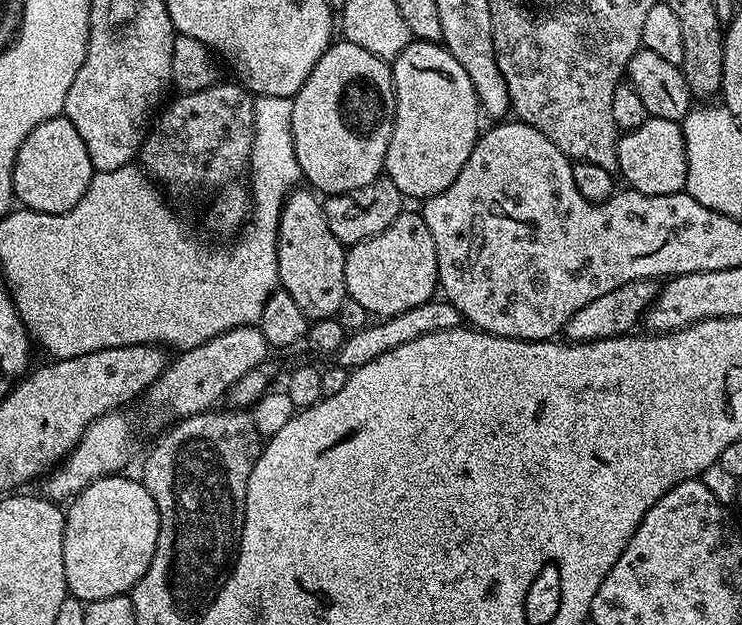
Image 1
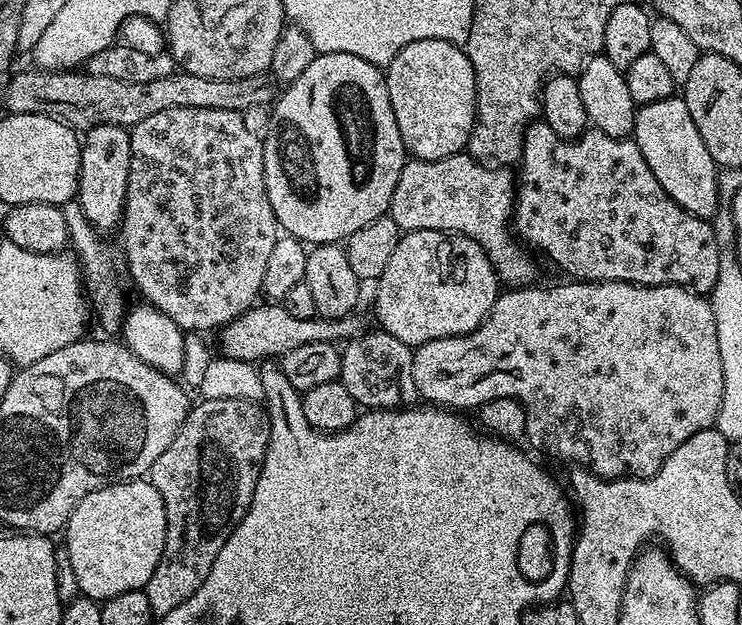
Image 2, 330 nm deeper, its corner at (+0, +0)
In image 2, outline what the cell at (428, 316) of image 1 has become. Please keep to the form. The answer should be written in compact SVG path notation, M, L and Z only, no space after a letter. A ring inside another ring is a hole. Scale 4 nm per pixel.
M585 280L583 282L564 283L568 284L552 284L549 288L540 288L541 286L509 287L507 290L501 291L494 302L494 306L490 310L490 314L476 329L473 330L473 332L467 332L461 336L451 336L450 338L434 338L434 342L415 345L413 351L413 378L417 397L419 397L421 401L427 402L429 405L439 406L449 410L468 410L464 408L478 410L483 404L490 402L494 398L514 398L524 408L524 413L526 414L524 436L534 447L544 447L550 455L557 456L560 460L576 459L575 463L579 465L579 467L588 469L588 471L595 474L595 476L601 476L603 480L622 480L625 478L646 480L664 465L666 458L670 458L670 454L674 454L674 450L678 450L678 446L682 446L682 442L686 442L686 438L694 438L694 434L698 434L702 430L713 427L718 418L718 414L720 413L720 407L722 406L722 390L724 389L724 375L722 374L722 354L718 350L718 326L714 322L714 310L712 309L711 299L709 299L707 295L691 292L688 288L674 286L673 284L646 286L645 284L610 282L609 280Z

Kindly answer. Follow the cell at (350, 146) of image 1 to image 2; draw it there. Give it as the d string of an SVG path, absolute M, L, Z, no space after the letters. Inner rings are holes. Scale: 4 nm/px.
M325 52L317 54L314 62L283 91L271 105L272 121L268 124L268 133L262 136L266 194L277 225L308 246L340 244L347 241L354 230L362 230L362 226L391 209L394 186L398 186L398 174L402 174L406 163L385 73L377 65L366 62L366 58Z

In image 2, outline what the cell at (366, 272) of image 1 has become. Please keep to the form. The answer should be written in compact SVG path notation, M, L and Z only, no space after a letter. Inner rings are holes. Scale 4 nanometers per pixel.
M438 230L404 232L374 288L376 324L411 346L473 332L502 291L490 258L478 242Z

